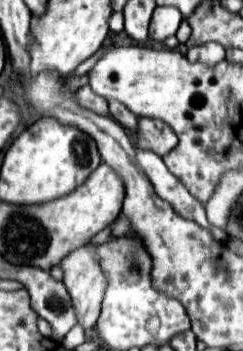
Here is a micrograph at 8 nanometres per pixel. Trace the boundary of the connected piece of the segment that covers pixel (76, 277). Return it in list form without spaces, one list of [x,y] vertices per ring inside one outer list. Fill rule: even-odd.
[[[87,244],[71,252],[61,262],[61,268],[65,272],[63,284],[71,294],[73,308],[77,308],[79,324],[85,330],[93,328],[99,318],[101,300],[107,288],[107,278],[99,266],[97,246]]]

